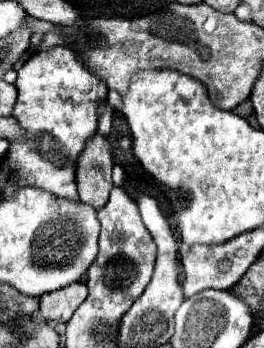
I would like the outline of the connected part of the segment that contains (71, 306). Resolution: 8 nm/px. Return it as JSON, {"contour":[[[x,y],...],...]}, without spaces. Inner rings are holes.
{"contour":[[[73,283],[67,285],[65,289],[45,293],[41,297],[41,309],[39,313],[43,315],[45,321],[63,321],[67,323],[75,309],[87,299],[87,285],[85,283]]]}

